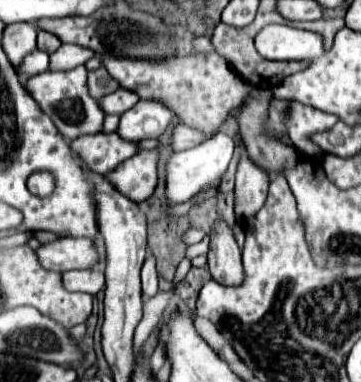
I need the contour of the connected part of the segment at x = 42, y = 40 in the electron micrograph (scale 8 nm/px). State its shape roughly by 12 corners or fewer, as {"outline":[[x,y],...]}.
{"outline":[[39,30],[37,48],[53,54],[61,40],[55,34]]}

